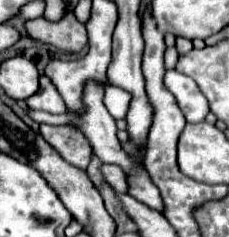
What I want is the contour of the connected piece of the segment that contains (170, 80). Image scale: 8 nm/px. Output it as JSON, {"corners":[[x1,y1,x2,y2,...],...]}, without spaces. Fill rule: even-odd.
{"corners":[[167,70,165,86,177,98,177,104,179,104,181,112,185,114,187,122,203,122,205,120,205,116,209,112,207,98,201,94,197,84,189,76,185,76,177,70]]}

